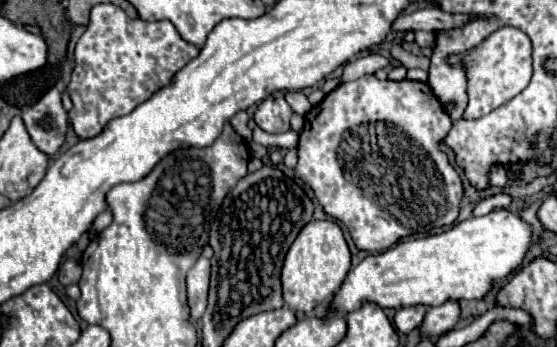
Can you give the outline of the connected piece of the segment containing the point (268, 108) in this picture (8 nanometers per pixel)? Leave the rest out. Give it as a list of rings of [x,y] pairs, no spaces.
[[[272,94],[262,104],[258,104],[254,120],[266,132],[288,132],[290,116],[292,116],[292,108],[284,100],[284,96]]]

